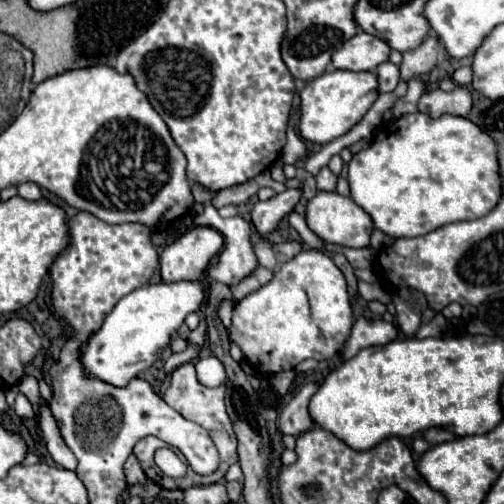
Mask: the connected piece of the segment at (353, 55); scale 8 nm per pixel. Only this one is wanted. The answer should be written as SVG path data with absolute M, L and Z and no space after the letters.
M358 31L332 55L332 65L346 71L374 71L380 63L388 61L388 55L390 47L382 39Z

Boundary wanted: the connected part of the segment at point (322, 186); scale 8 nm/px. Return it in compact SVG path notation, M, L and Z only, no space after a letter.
M322 167L320 173L316 175L316 185L320 191L334 191L336 189L336 175L328 167Z

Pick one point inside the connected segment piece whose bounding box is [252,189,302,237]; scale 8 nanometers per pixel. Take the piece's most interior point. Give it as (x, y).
(266, 215)

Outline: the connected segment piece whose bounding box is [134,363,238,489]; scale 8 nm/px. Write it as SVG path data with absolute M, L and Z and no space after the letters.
M184 363L184 365L180 365L176 371L172 371L172 375L170 375L170 387L166 389L166 393L164 393L162 397L164 397L164 401L166 401L172 409L176 409L184 419L202 425L202 427L212 435L212 439L218 441L218 451L220 451L220 455L222 455L222 463L220 463L220 469L218 469L214 475L210 475L210 477L198 477L198 475L194 475L194 473L192 473L192 475L188 473L186 477L172 479L172 477L166 477L164 473L154 473L154 457L152 457L152 455L154 455L156 447L154 447L152 443L150 443L150 445L144 445L144 439L142 439L142 441L136 443L134 453L136 453L136 457L140 459L140 465L142 465L144 473L146 473L146 477L150 477L150 479L152 479L154 483L158 483L162 489L188 489L188 487L198 487L198 485L212 485L212 483L224 479L228 467L238 461L238 455L236 455L236 435L232 435L232 423L230 423L230 419L228 419L228 415L226 415L226 407L224 407L224 385L222 385L222 387L216 387L216 389L202 387L202 385L198 383L198 379L196 379L194 365L192 365L192 363Z

